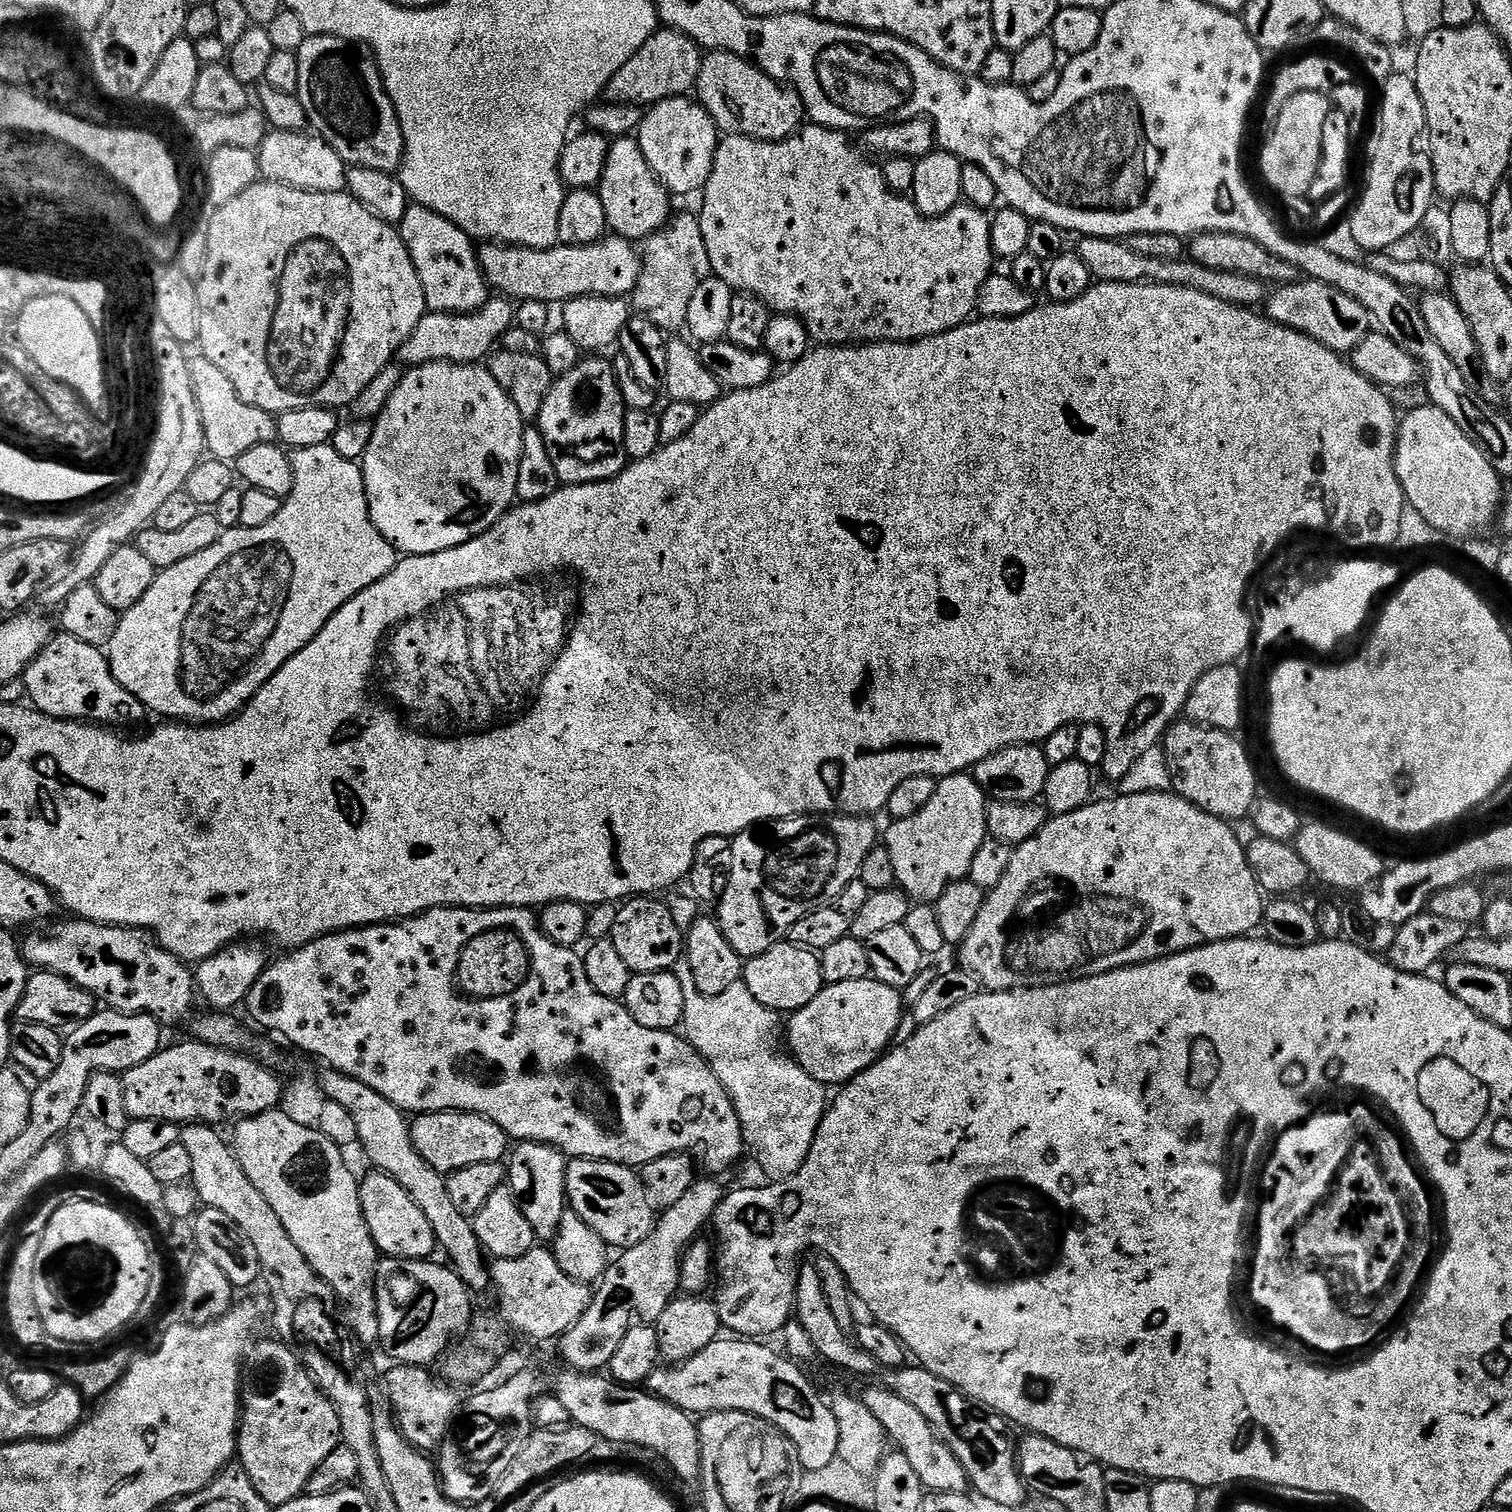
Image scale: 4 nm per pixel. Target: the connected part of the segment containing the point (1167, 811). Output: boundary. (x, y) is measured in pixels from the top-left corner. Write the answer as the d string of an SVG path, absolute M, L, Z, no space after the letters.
M1171 791L1137 796L1117 795L1115 799L1097 799L1070 814L1052 816L1029 840L1015 845L1010 866L1006 869L1006 878L1002 878L1002 882L998 882L998 886L987 893L982 910L978 910L978 919L974 926L970 926L970 934L966 934L964 943L958 948L959 963L977 976L985 989L1009 992L1015 988L1051 988L1068 984L1071 980L1106 974L1115 968L1132 968L1136 964L1161 960L1185 952L1187 948L1201 948L1203 944L1213 944L1219 940L1239 940L1255 933L1252 931L1255 928L1257 931L1263 925L1266 900L1259 884L1250 882L1248 853L1229 821L1206 814L1189 800Z

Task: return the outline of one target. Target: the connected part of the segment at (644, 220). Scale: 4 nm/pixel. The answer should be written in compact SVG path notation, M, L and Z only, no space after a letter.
M621 136L609 143L606 170L602 170L598 191L602 198L602 210L606 210L609 229L615 235L633 242L646 241L667 224L674 212L668 189L660 183L654 170L650 170L640 149L639 139L632 136Z

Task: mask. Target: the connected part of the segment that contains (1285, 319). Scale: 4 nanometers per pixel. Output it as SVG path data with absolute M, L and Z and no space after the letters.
M1300 278L1291 284L1277 287L1273 292L1276 293L1273 296L1271 293L1266 300L1268 319L1290 330L1305 332L1307 336L1335 352L1352 353L1367 338L1368 333L1373 331L1374 321L1366 306L1350 298L1350 294L1334 286L1326 286L1326 282Z

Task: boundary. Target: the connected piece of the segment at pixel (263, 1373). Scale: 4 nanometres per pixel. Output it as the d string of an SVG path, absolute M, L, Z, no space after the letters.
M279 1339L264 1340L257 1346L256 1352L249 1351L242 1361L240 1374L240 1423L236 1438L238 1464L246 1470L254 1490L273 1509L279 1510L291 1500L297 1500L307 1489L310 1474L319 1463L342 1443L340 1423L334 1406L312 1380L300 1357L289 1345Z

